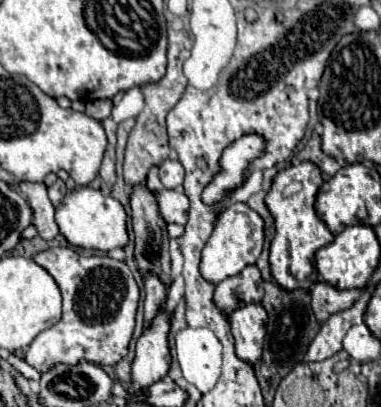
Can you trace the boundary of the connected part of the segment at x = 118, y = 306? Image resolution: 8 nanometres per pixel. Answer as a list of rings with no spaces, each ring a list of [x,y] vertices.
[[[51,247],[37,253],[33,259],[59,285],[63,295],[63,317],[35,337],[25,353],[25,361],[41,373],[47,373],[59,363],[77,365],[81,359],[99,367],[119,363],[127,355],[139,303],[139,287],[131,269],[109,255],[81,257],[69,247]]]

